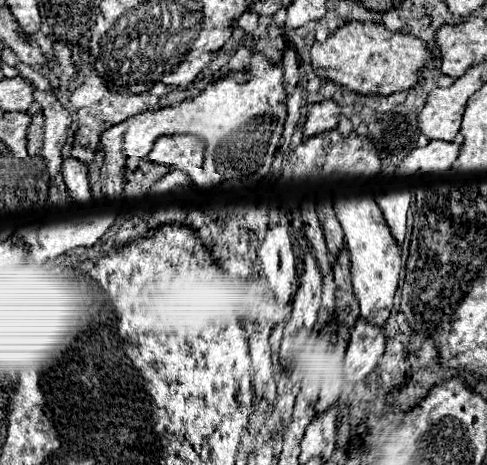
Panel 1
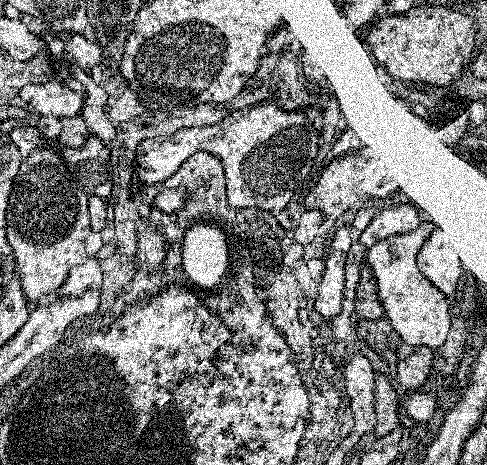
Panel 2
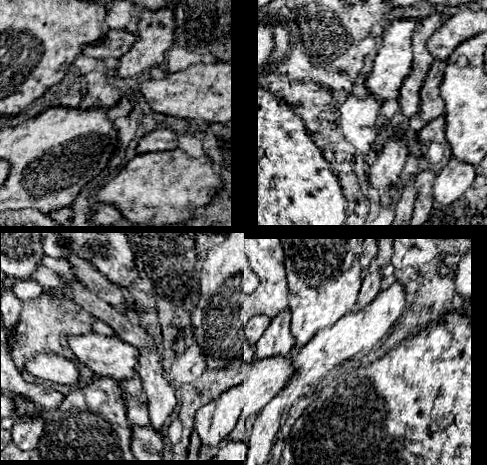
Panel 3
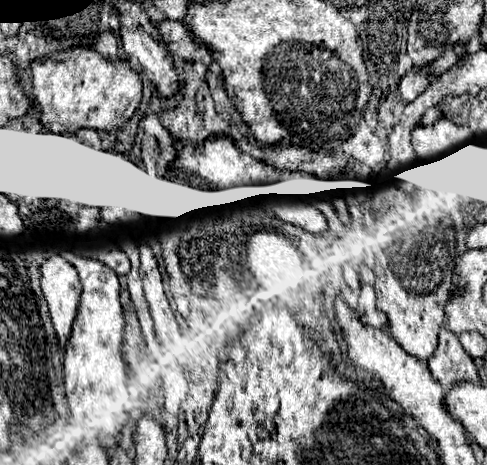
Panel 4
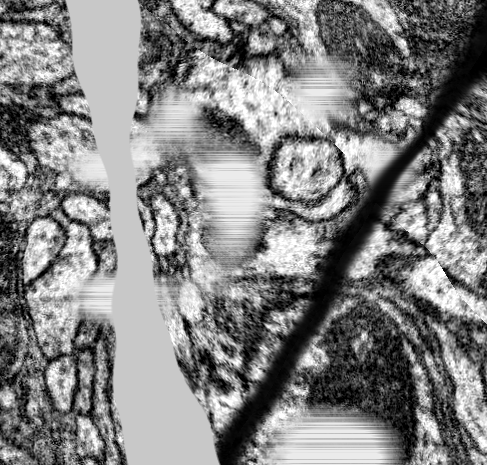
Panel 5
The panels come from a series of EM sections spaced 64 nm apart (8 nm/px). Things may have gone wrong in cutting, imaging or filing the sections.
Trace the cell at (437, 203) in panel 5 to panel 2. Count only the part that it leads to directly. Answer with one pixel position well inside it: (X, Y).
(98, 207)

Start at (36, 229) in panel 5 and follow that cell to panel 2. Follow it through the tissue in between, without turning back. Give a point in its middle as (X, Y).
(440, 258)

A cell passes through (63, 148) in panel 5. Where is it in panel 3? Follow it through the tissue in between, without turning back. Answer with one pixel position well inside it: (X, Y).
(160, 185)

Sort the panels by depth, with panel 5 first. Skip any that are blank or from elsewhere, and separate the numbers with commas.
5, 1, 3, 4, 2

